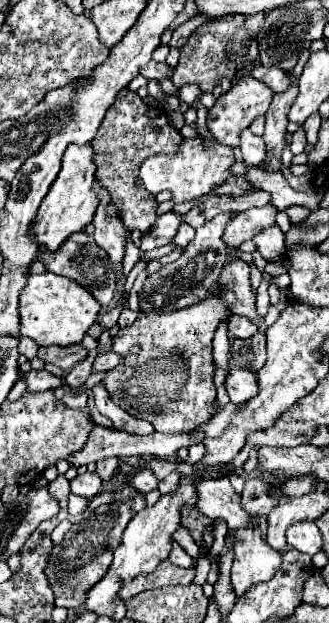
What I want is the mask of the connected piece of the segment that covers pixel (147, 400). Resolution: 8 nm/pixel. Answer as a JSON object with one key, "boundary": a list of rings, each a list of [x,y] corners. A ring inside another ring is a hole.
{"boundary":[[[219,288],[217,294],[211,292],[199,304],[181,310],[163,314],[141,312],[131,326],[123,328],[113,340],[113,348],[117,348],[119,354],[125,354],[125,362],[109,370],[103,380],[113,402],[125,412],[151,422],[157,432],[165,434],[177,434],[207,422],[213,414],[217,396],[217,386],[213,382],[215,366],[211,358],[211,342],[217,326],[231,316],[231,308],[221,300],[223,296]],[[133,344],[141,346],[137,356],[127,354],[127,348]],[[181,374],[187,380],[183,390],[175,390],[181,382]]]}

